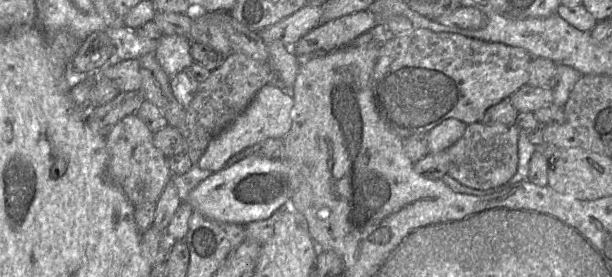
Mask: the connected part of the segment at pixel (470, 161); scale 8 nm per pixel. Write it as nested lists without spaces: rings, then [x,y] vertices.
[[[515,124],[467,125],[462,137],[445,152],[448,156],[447,175],[464,186],[486,190],[501,186],[511,179],[518,167],[518,139],[522,132]]]

